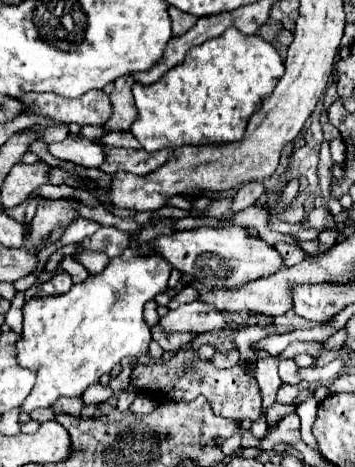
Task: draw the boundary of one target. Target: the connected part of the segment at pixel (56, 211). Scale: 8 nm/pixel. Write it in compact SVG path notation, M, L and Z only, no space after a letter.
M65 198L61 202L47 202L45 206L37 206L37 214L31 220L31 240L33 240L33 244L39 248L41 240L45 236L49 236L49 232L55 226L59 226L59 224L69 226L75 218L77 218L77 214L73 212L69 198Z

